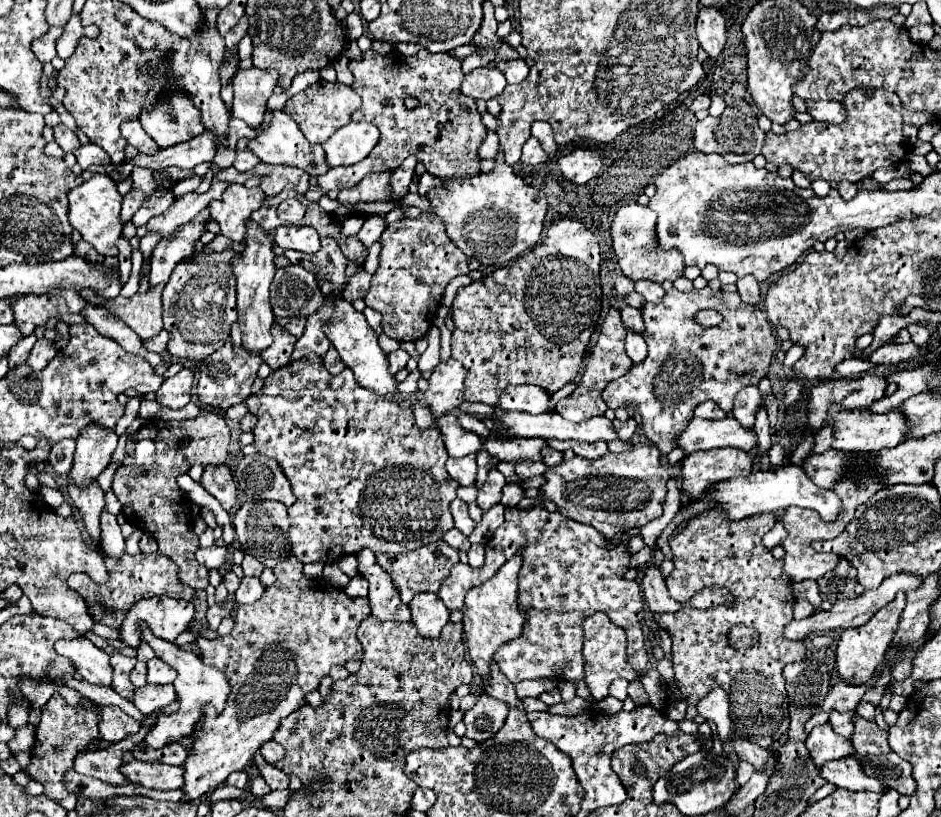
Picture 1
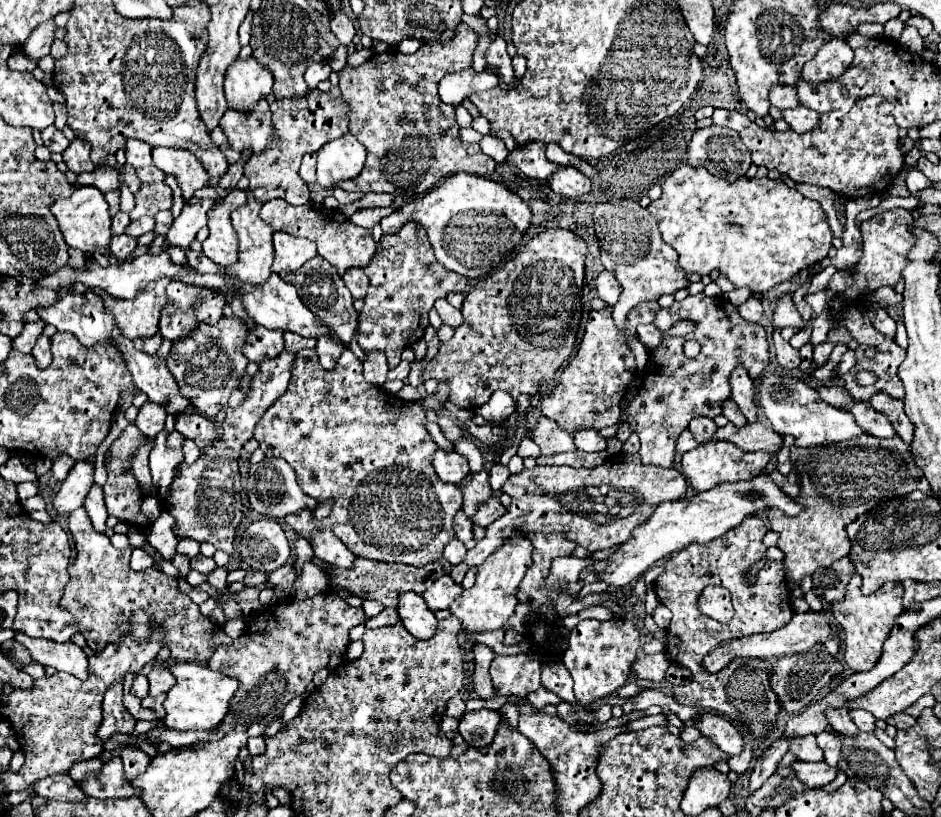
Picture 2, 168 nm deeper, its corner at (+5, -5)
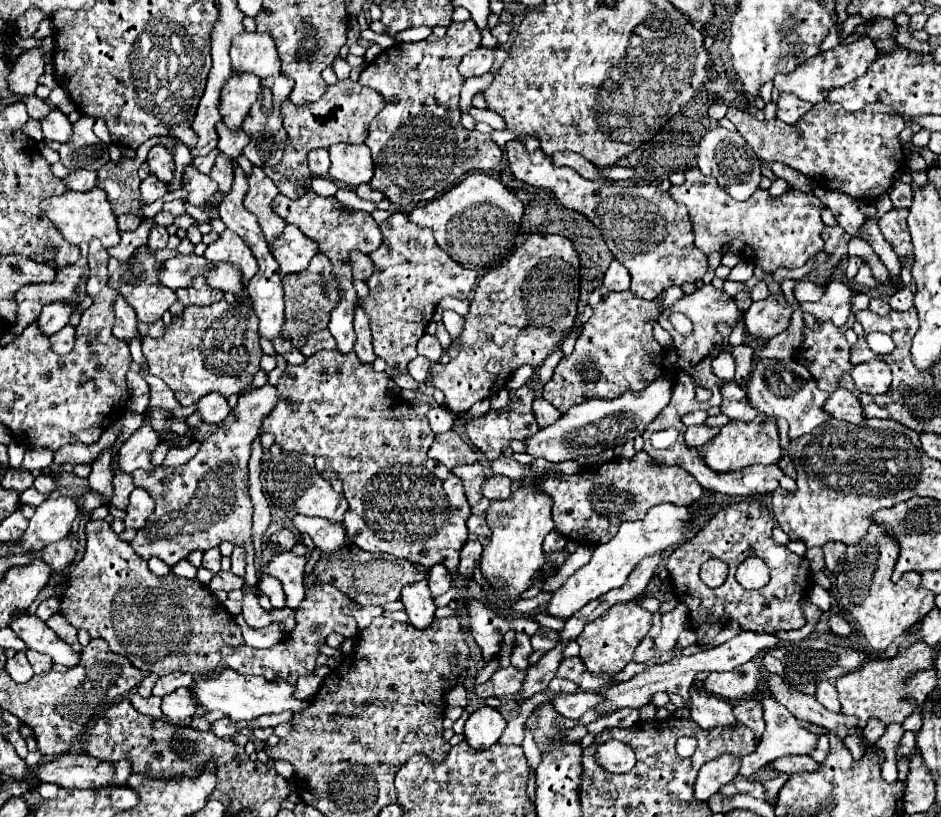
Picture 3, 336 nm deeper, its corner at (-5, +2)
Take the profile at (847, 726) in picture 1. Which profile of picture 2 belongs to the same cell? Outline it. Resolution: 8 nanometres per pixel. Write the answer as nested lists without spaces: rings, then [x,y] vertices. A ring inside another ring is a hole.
[[[824,731],[824,733],[818,733],[816,739],[818,739],[820,749],[824,751],[824,761],[828,765],[836,767],[838,759],[840,759],[840,753],[842,753],[842,739],[840,739],[840,735],[836,735],[834,731]]]

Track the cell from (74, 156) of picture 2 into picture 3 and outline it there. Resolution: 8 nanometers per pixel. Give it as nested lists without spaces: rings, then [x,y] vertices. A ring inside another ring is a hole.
[[[80,116],[78,122],[72,124],[72,136],[58,150],[60,162],[68,170],[98,170],[108,158],[108,144],[92,132],[94,118]]]

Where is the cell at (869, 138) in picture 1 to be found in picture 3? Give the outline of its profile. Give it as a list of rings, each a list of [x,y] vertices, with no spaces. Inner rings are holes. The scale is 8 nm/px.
[[[822,102],[814,104],[810,112],[806,112],[796,124],[784,124],[778,120],[756,120],[752,114],[730,108],[726,118],[738,128],[740,136],[746,144],[756,152],[758,158],[768,162],[780,162],[794,170],[800,170],[804,176],[814,180],[816,184],[832,190],[840,190],[856,200],[876,200],[882,192],[886,192],[894,184],[896,172],[904,166],[904,152],[898,140],[898,134],[904,130],[904,120],[888,106],[874,104],[864,106],[860,112],[846,112],[838,104]]]

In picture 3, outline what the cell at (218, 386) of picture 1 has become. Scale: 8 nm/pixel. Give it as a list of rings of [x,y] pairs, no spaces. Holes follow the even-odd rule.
[[[218,300],[208,306],[188,306],[172,318],[172,324],[166,326],[160,338],[144,336],[142,352],[150,374],[162,378],[182,406],[192,406],[210,392],[220,392],[228,398],[248,388],[252,376],[260,370],[258,318],[252,308],[240,302],[228,304],[226,300]]]

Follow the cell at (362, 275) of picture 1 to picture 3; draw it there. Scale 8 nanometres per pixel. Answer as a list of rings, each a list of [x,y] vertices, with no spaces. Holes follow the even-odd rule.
[[[352,250],[350,252],[350,266],[352,266],[352,276],[356,280],[366,280],[372,268],[372,262],[366,254],[362,254],[360,250]]]

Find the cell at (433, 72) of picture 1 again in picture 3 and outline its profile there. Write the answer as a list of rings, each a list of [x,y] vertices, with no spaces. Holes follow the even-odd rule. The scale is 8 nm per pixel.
[[[452,22],[444,38],[430,36],[420,42],[396,44],[384,50],[374,62],[370,62],[360,74],[360,84],[380,92],[386,98],[386,110],[374,118],[370,124],[370,134],[366,138],[366,146],[374,158],[374,178],[370,186],[380,190],[392,204],[402,208],[414,206],[418,202],[434,200],[438,194],[454,188],[458,180],[468,172],[486,172],[500,164],[502,148],[490,138],[490,134],[480,134],[474,130],[464,130],[460,124],[460,86],[464,78],[458,72],[458,64],[464,54],[476,50],[480,46],[480,30],[474,22]]]

